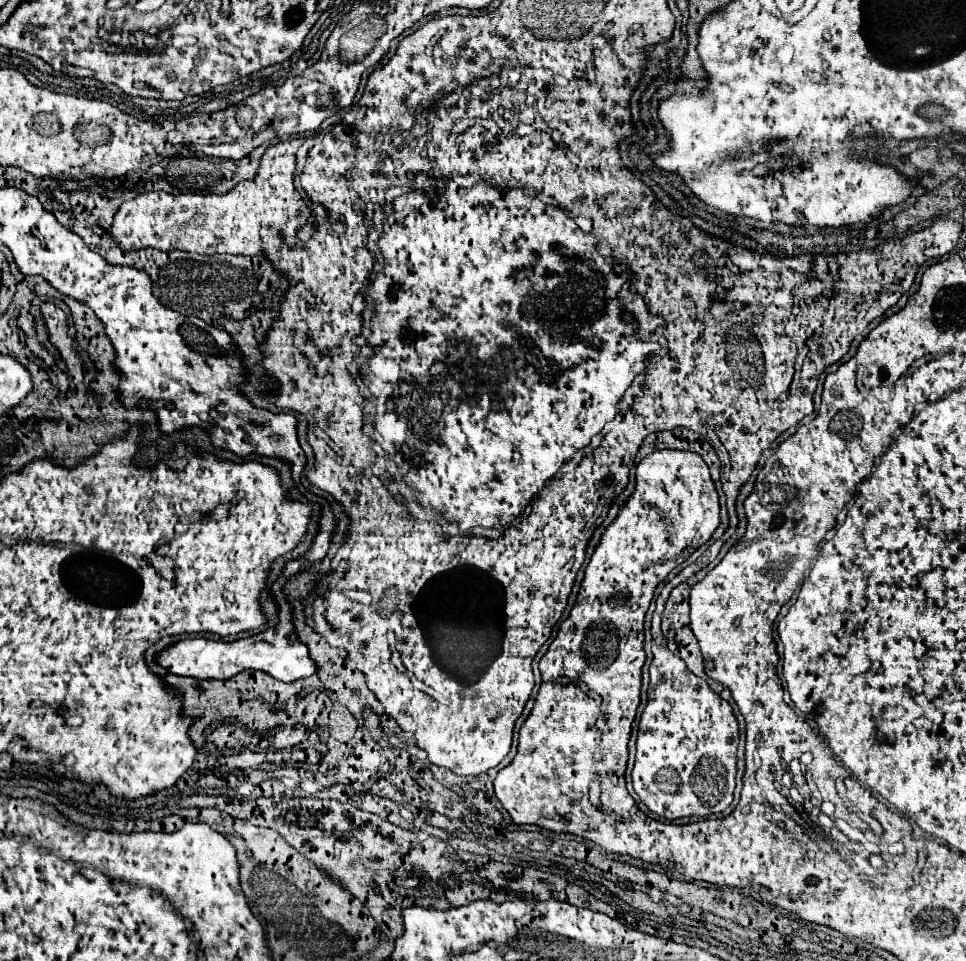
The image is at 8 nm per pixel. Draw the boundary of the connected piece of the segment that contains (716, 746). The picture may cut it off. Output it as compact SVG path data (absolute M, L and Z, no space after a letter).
M694 562L685 567L679 575L675 575L661 591L656 600L656 608L652 617L651 634L653 636L651 663L651 685L649 685L649 701L639 721L639 737L637 737L637 757L633 767L633 789L639 799L649 807L649 811L657 813L661 819L673 821L679 817L707 817L725 811L733 801L735 789L735 773L737 773L737 719L733 715L731 705L715 695L709 685L693 675L681 657L673 655L667 646L659 645L656 639L661 635L661 615L665 603L675 585L679 585L692 577L708 563Z

